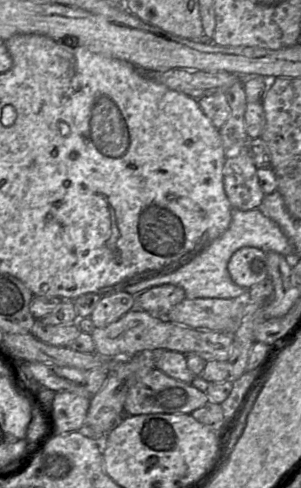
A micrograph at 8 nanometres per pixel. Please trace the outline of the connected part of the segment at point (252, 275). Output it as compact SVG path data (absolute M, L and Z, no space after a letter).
M256 247L238 249L228 262L228 272L235 284L251 288L268 277L267 253Z

